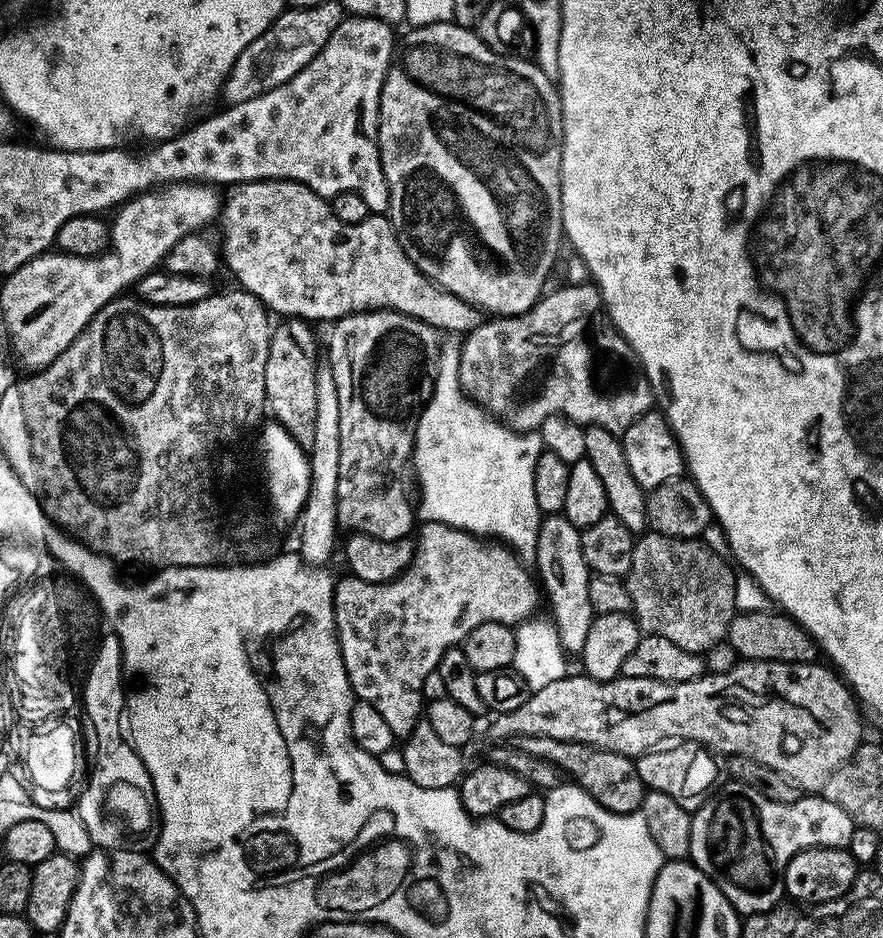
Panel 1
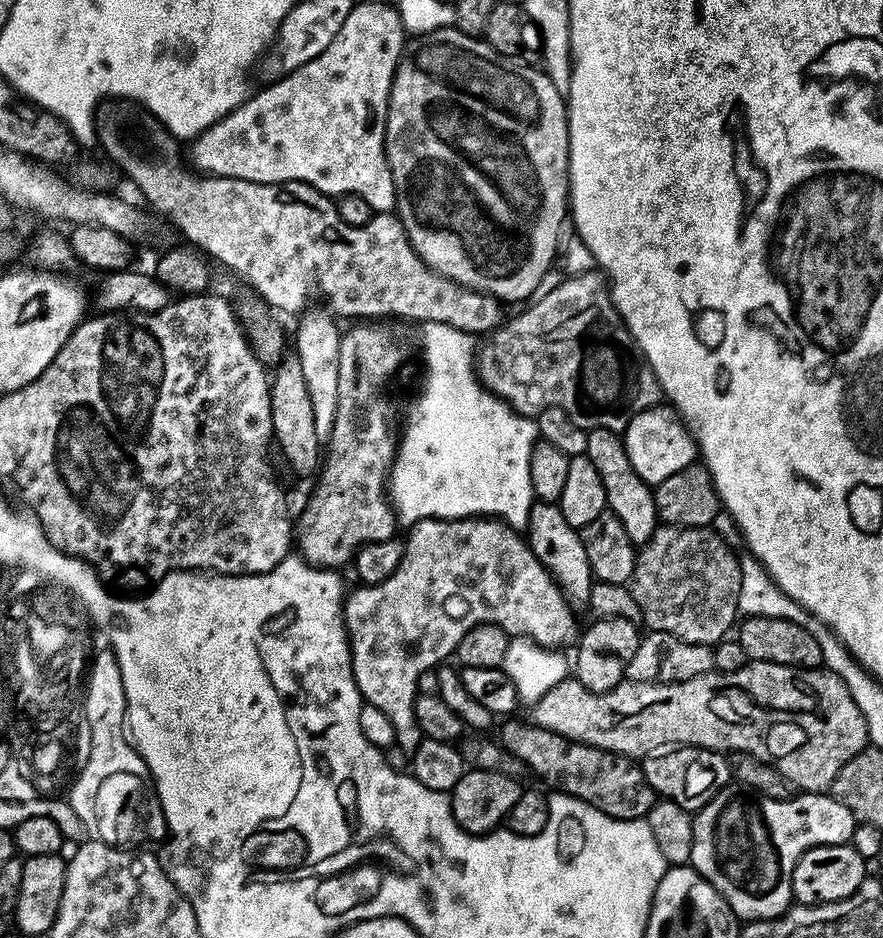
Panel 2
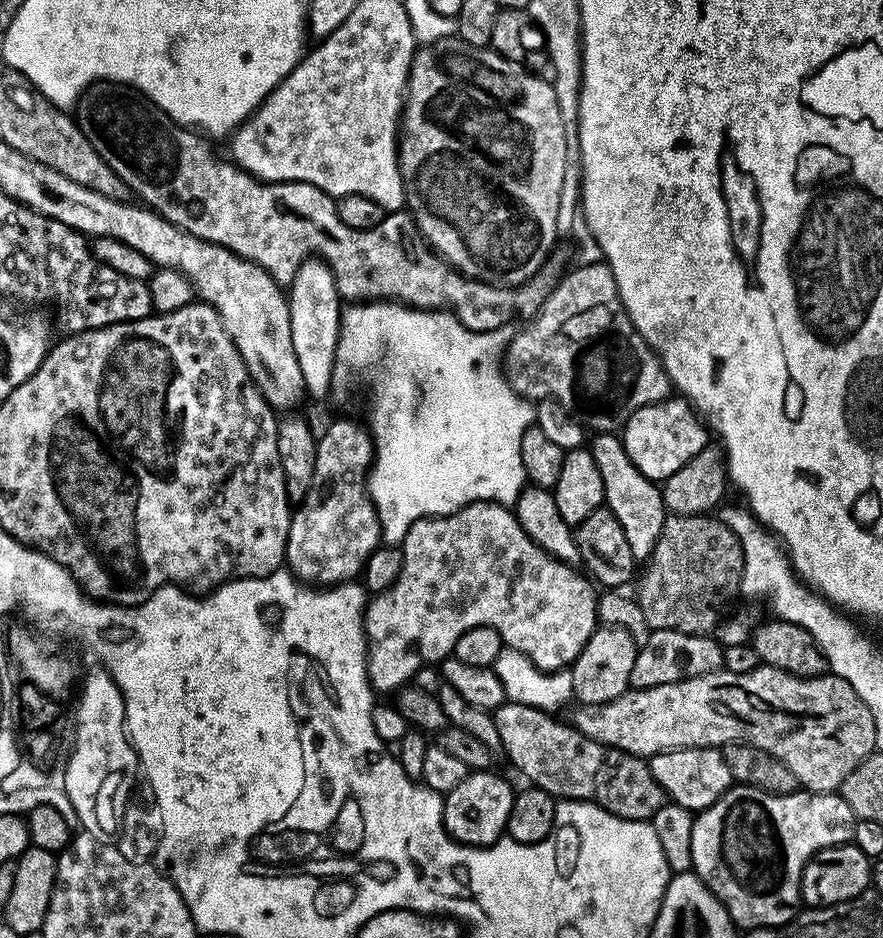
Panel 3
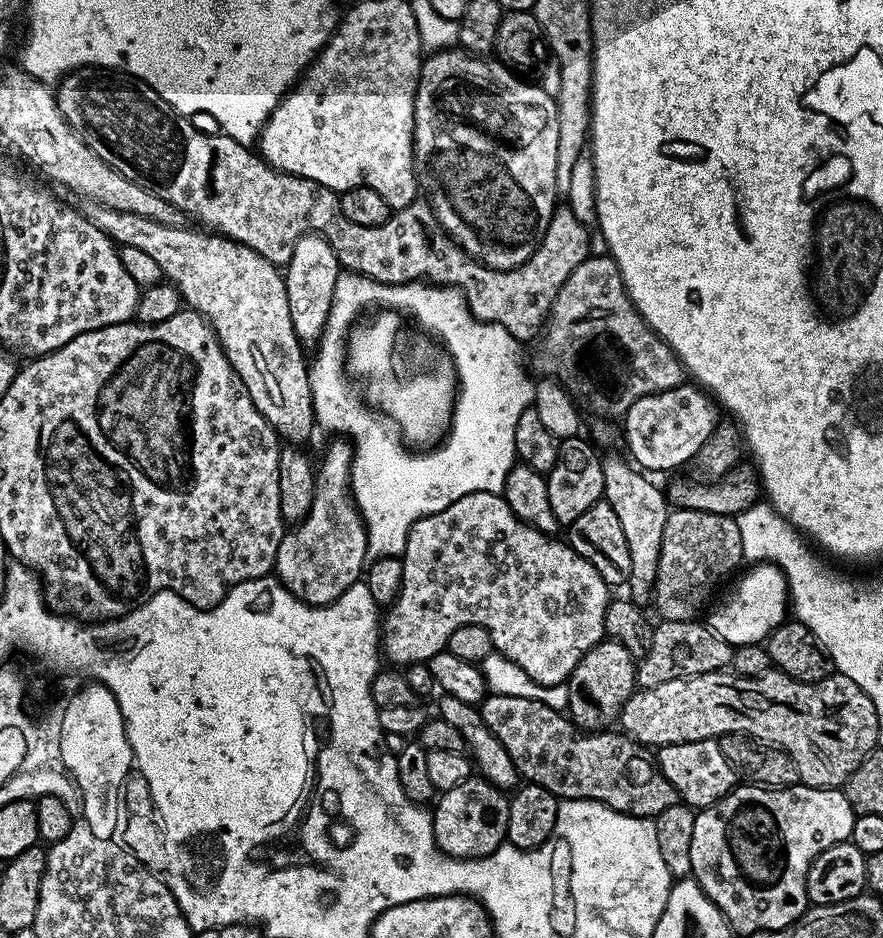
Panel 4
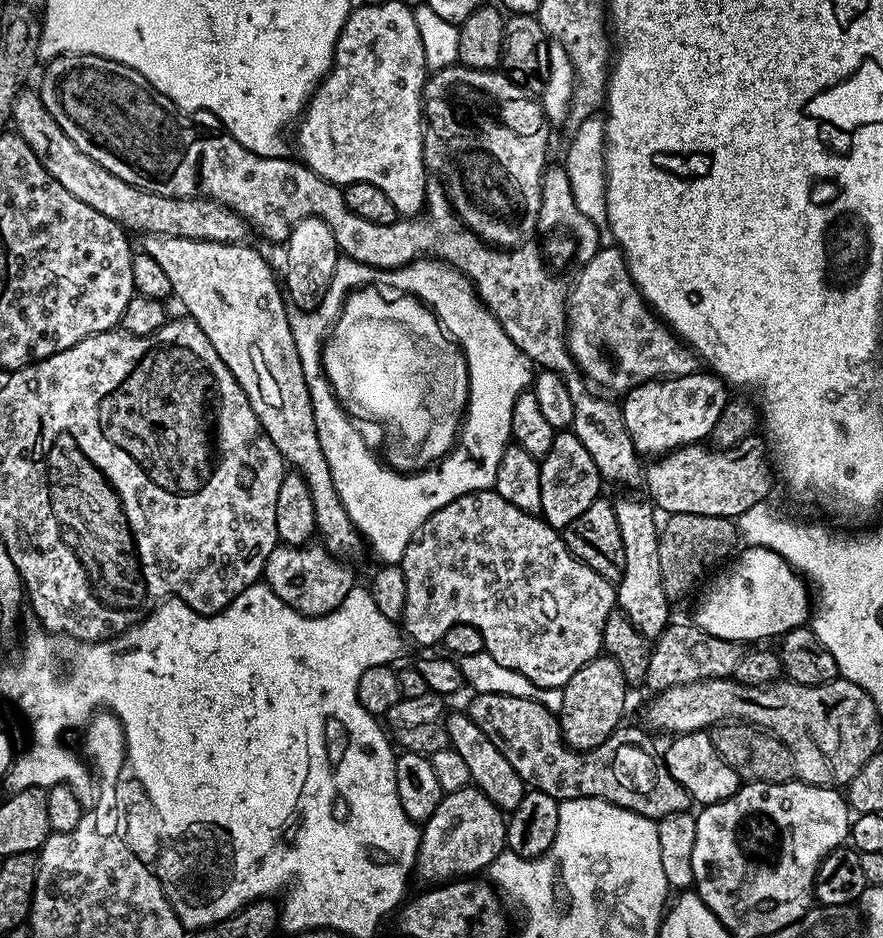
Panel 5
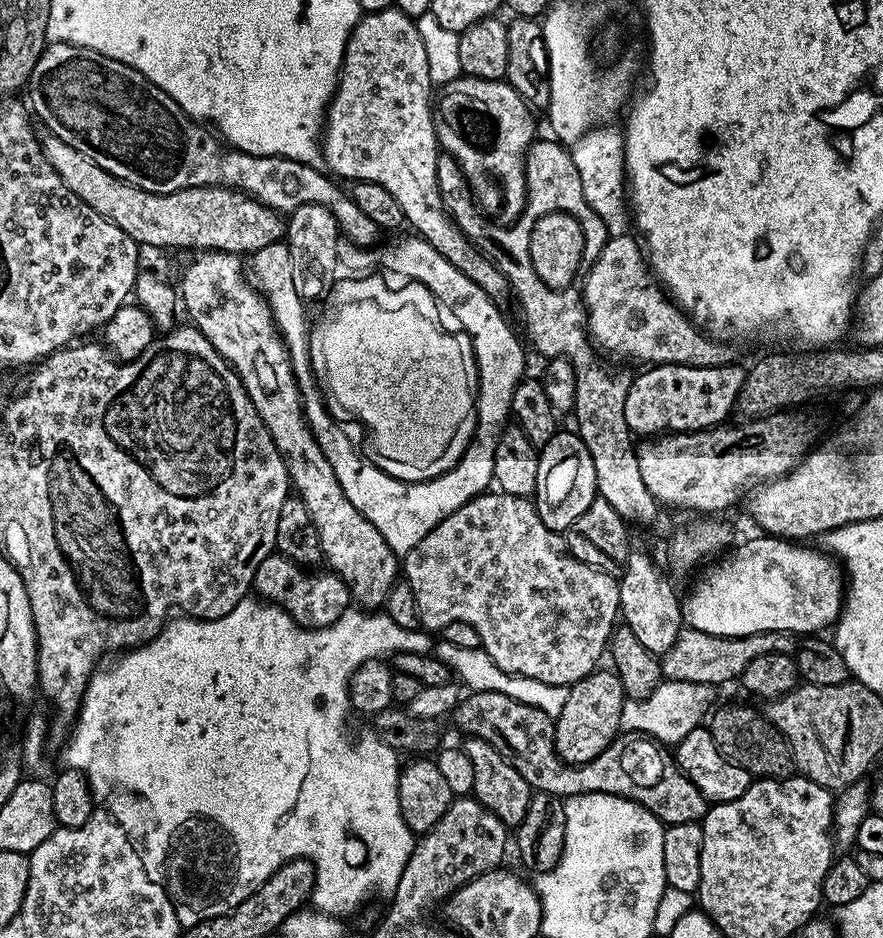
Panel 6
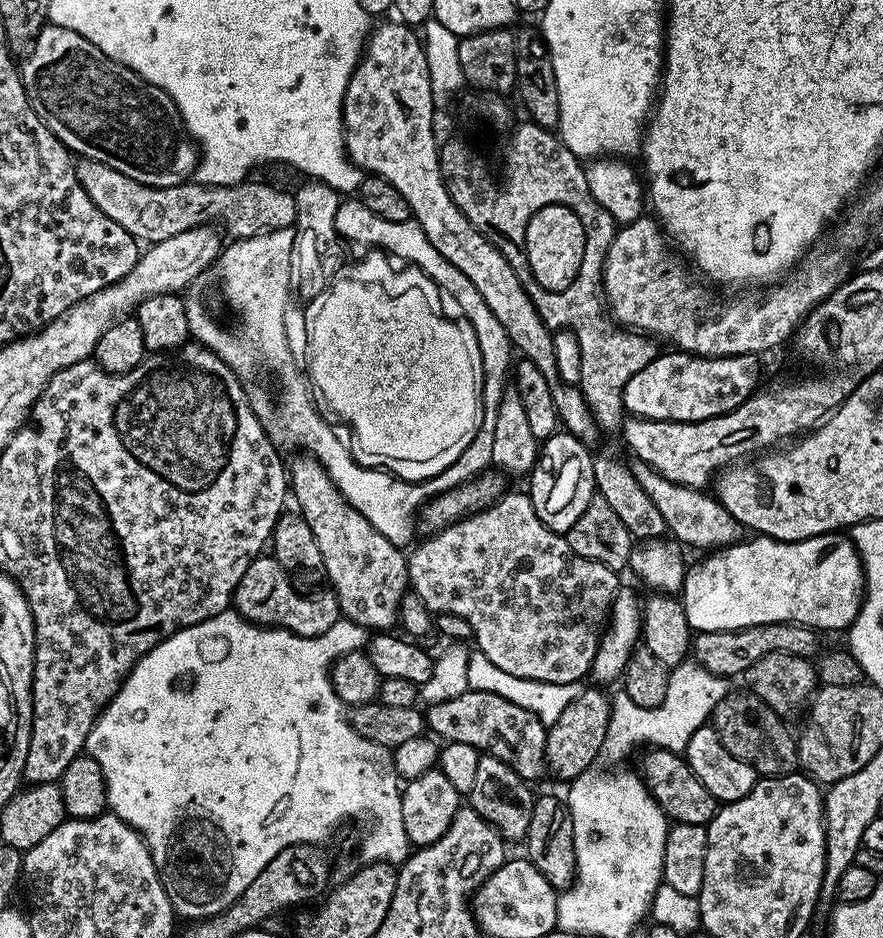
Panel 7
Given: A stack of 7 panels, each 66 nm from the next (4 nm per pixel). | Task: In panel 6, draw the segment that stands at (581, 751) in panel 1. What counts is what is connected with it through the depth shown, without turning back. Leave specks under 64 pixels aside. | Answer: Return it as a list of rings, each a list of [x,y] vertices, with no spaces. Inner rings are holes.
[[[469,691],[461,699],[454,709],[456,724],[464,731],[465,737],[477,736],[482,738],[482,742],[490,742],[522,778],[536,792],[545,792],[551,796],[567,798],[570,796],[581,796],[582,794],[614,794],[624,796],[628,800],[638,802],[650,814],[659,818],[660,823],[667,826],[669,824],[681,824],[682,822],[700,822],[709,810],[710,801],[704,797],[702,790],[682,774],[682,770],[676,765],[675,755],[667,747],[661,746],[651,738],[645,738],[640,734],[621,734],[594,758],[585,764],[566,764],[560,759],[556,752],[556,726],[553,717],[548,716],[542,710],[530,706],[526,702],[518,702],[501,692],[474,692]]]

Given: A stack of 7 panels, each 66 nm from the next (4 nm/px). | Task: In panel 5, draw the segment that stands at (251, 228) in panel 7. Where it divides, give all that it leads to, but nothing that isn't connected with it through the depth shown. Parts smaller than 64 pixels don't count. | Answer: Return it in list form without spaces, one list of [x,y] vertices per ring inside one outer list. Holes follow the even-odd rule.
[[[21,91],[12,103],[11,123],[17,136],[28,143],[30,150],[38,154],[38,162],[52,175],[59,184],[66,186],[76,199],[93,207],[99,214],[112,219],[129,233],[140,232],[149,236],[173,236],[174,238],[194,238],[206,242],[226,242],[238,244],[249,239],[250,225],[241,218],[233,208],[219,204],[216,200],[205,200],[195,196],[178,198],[163,196],[142,190],[138,186],[130,186],[130,182],[122,182],[118,174],[110,174],[106,166],[98,166],[90,154],[82,154],[66,134],[62,134],[62,126],[50,118],[46,106],[42,106],[39,91]]]

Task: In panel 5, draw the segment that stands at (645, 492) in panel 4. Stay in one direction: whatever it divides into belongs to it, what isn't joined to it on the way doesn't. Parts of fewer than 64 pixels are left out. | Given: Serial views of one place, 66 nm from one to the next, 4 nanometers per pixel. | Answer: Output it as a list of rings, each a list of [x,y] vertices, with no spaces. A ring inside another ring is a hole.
[[[624,496],[617,499],[615,505],[618,530],[622,530],[622,551],[626,553],[624,573],[615,585],[616,603],[641,634],[655,638],[664,633],[670,623],[670,601],[662,586],[662,562],[658,562],[660,528],[658,520],[656,524],[657,513],[647,499],[639,500],[636,496]]]

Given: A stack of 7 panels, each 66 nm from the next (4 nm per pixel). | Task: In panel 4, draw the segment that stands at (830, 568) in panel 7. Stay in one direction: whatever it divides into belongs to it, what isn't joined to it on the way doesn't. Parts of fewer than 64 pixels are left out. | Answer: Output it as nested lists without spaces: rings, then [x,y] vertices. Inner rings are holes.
[[[757,563],[737,582],[732,597],[710,612],[707,613],[709,616],[706,616],[708,627],[727,644],[739,646],[767,641],[769,634],[780,624],[785,623],[790,612],[790,593],[784,573],[774,564]]]

